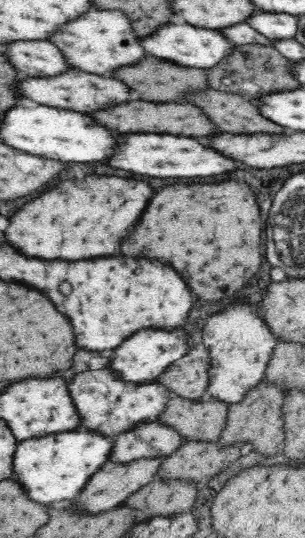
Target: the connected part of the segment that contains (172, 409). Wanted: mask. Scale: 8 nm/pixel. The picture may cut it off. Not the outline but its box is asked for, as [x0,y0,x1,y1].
[157,398,228,443]

